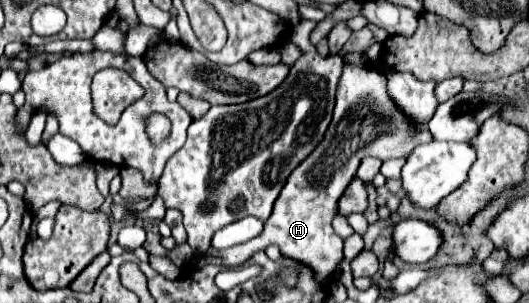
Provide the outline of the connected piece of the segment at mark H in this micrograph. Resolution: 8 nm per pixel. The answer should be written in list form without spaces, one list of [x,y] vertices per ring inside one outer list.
[[[345,64],[335,98],[335,114],[323,140],[287,178],[287,184],[275,200],[273,214],[265,222],[263,232],[253,240],[227,250],[209,248],[199,258],[199,262],[239,266],[249,260],[257,250],[265,250],[267,246],[275,244],[279,246],[283,256],[311,268],[321,284],[329,284],[333,280],[331,276],[335,274],[335,268],[343,258],[343,240],[335,234],[331,222],[339,214],[337,202],[349,182],[355,178],[359,162],[365,156],[377,156],[381,160],[401,156],[405,158],[407,154],[411,154],[415,144],[433,140],[429,130],[411,136],[411,126],[407,126],[407,118],[403,118],[399,110],[395,110],[391,98],[387,98],[385,76],[371,68]]]

